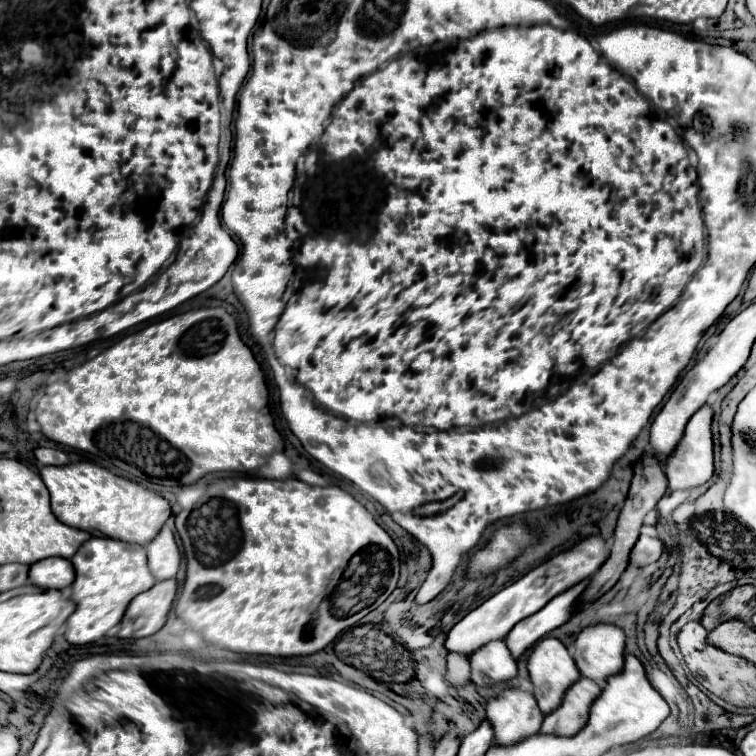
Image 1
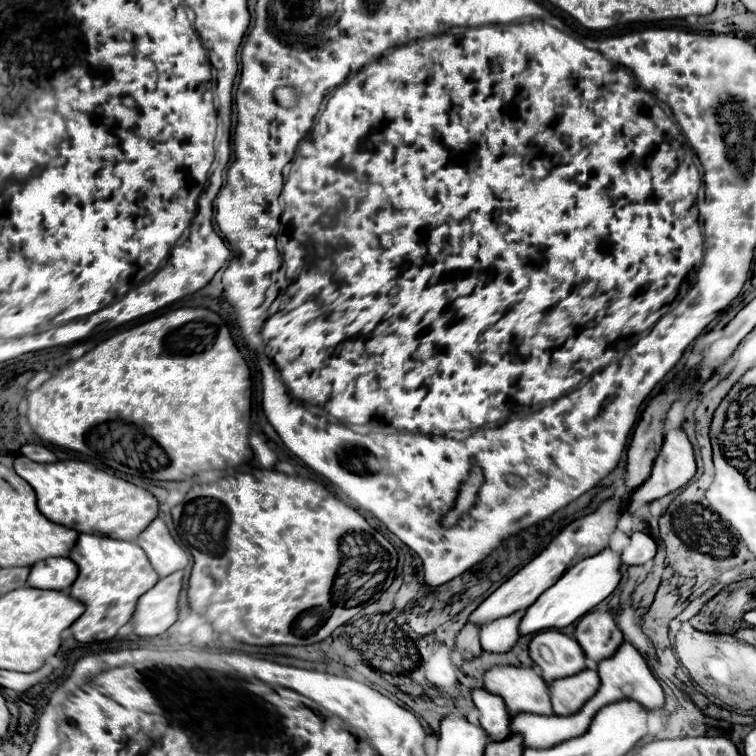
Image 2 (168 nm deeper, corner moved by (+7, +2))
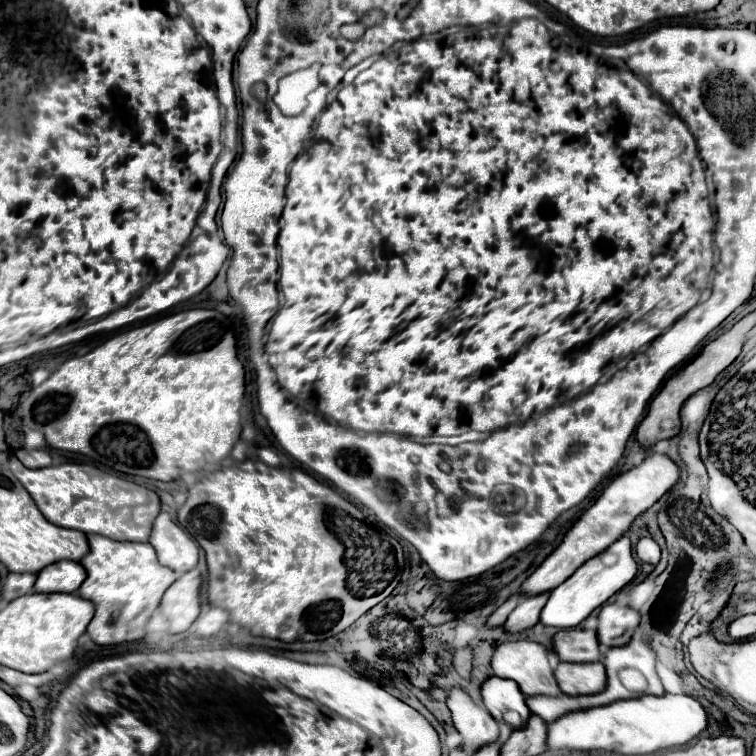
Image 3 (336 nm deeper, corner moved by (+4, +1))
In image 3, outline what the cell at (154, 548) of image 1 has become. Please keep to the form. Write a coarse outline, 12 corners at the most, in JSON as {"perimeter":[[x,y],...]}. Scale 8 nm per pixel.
{"perimeter":[[167,512],[149,544],[177,574],[197,566],[199,544]]}

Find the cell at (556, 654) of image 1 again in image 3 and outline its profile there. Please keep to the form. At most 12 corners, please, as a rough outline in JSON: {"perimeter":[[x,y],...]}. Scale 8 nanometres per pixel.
{"perimeter":[[561,630],[553,650],[563,662],[597,662],[597,630]]}

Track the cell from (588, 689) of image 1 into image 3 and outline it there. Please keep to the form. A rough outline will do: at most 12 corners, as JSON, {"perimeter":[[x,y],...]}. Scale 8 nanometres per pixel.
{"perimeter":[[559,662],[555,678],[569,696],[607,684],[601,662]]}

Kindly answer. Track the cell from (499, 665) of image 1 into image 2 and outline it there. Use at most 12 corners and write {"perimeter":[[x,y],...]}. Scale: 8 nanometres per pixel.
{"perimeter":[[524,611],[480,629],[486,653],[506,653],[518,641]]}

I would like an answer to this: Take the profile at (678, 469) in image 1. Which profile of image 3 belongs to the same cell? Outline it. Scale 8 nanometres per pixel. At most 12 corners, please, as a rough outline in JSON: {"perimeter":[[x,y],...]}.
{"perimeter":[[665,456],[617,476],[527,578],[563,584],[621,538],[675,482]]}

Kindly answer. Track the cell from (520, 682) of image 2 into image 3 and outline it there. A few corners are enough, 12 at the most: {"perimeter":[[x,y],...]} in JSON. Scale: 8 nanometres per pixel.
{"perimeter":[[531,640],[505,642],[493,672],[525,696],[561,694],[549,648]]}

